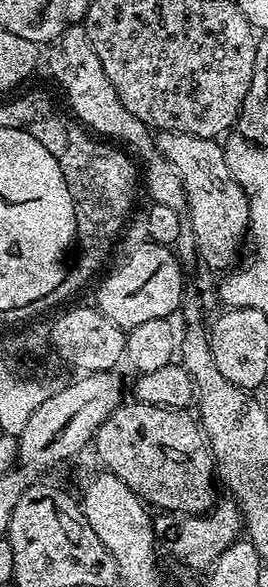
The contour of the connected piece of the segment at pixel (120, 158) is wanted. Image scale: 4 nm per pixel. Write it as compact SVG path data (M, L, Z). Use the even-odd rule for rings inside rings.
M68 125L67 148L58 155L60 170L75 208L75 230L79 229L79 214L122 214L127 218L132 211L135 186L139 184L139 172L138 169L136 172L131 156L77 126Z

